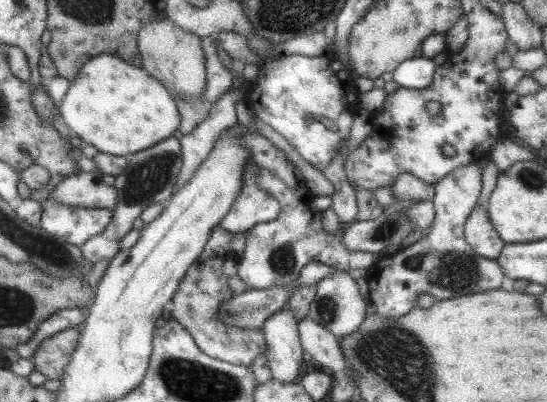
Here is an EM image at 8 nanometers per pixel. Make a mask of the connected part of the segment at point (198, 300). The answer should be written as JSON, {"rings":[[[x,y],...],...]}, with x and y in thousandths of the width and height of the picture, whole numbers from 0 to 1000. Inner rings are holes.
{"rings":[[[400,557],[389,562],[367,632],[338,672],[338,687],[327,697],[325,721],[313,746],[316,771],[313,771],[311,791],[340,818],[364,871],[377,886],[417,905],[457,913],[470,886],[486,878],[486,851],[479,823],[417,816],[395,791],[395,774],[404,751],[426,736],[417,716],[417,689],[404,672],[408,652],[424,637],[422,617],[419,617],[422,590],[426,580],[408,572]]]}

